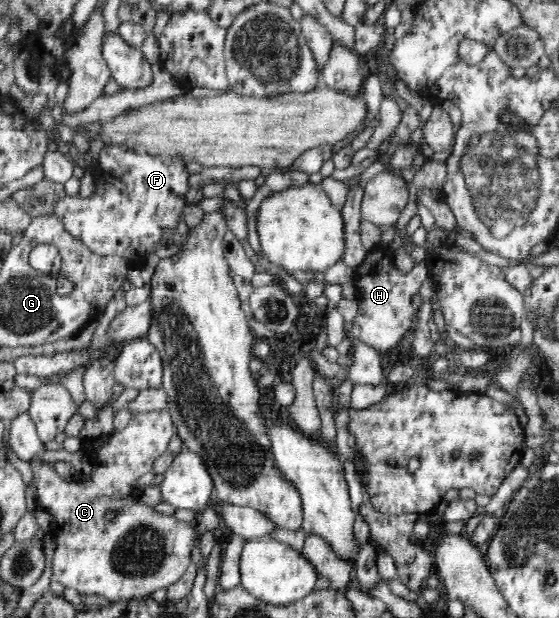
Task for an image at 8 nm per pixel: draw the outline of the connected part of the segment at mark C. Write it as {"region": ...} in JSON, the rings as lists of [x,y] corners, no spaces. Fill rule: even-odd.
{"region":[[[148,411],[145,413],[133,413],[131,414],[130,422],[123,428],[123,430],[112,430],[102,438],[93,439],[86,444],[87,452],[94,456],[94,460],[97,461],[97,466],[93,468],[93,475],[87,480],[81,480],[79,477],[71,482],[66,482],[56,473],[54,464],[44,462],[39,455],[35,455],[29,461],[33,472],[33,485],[37,489],[37,504],[42,505],[52,515],[52,533],[56,543],[55,552],[52,559],[52,575],[51,580],[61,582],[65,588],[73,588],[78,590],[81,596],[88,594],[100,594],[109,601],[119,600],[139,600],[141,598],[150,597],[155,590],[161,590],[161,588],[169,588],[172,584],[175,584],[184,574],[186,568],[189,566],[189,560],[191,560],[191,549],[193,543],[197,542],[197,520],[196,521],[181,521],[174,517],[174,515],[164,515],[158,513],[155,507],[145,506],[140,502],[140,497],[136,490],[136,484],[142,475],[152,472],[152,466],[155,460],[162,454],[167,452],[167,446],[169,446],[169,440],[173,438],[173,433],[176,432],[176,428],[172,424],[172,419],[169,414],[164,411]],[[108,512],[113,513],[113,517],[107,519]]]}

